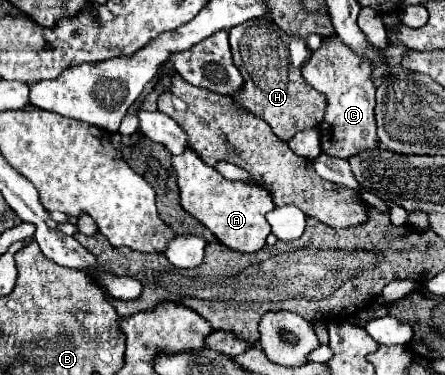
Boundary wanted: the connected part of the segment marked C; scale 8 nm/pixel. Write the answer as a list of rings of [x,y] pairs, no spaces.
[[[338,36],[322,38],[320,48],[314,50],[310,60],[302,66],[304,80],[318,92],[324,92],[328,98],[326,116],[320,124],[322,152],[330,156],[350,158],[354,156],[354,152],[360,152],[362,148],[378,146],[376,120],[374,120],[376,88],[370,78],[370,72],[372,72],[372,64],[366,60],[366,56],[352,52]]]

